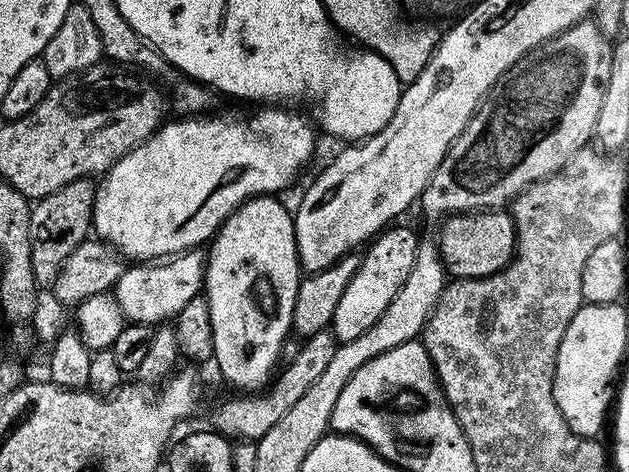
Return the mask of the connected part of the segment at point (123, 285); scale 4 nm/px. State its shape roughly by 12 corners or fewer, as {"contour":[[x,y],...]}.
{"contour":[[206,255],[130,265],[112,288],[126,321],[166,325],[204,291]]}

